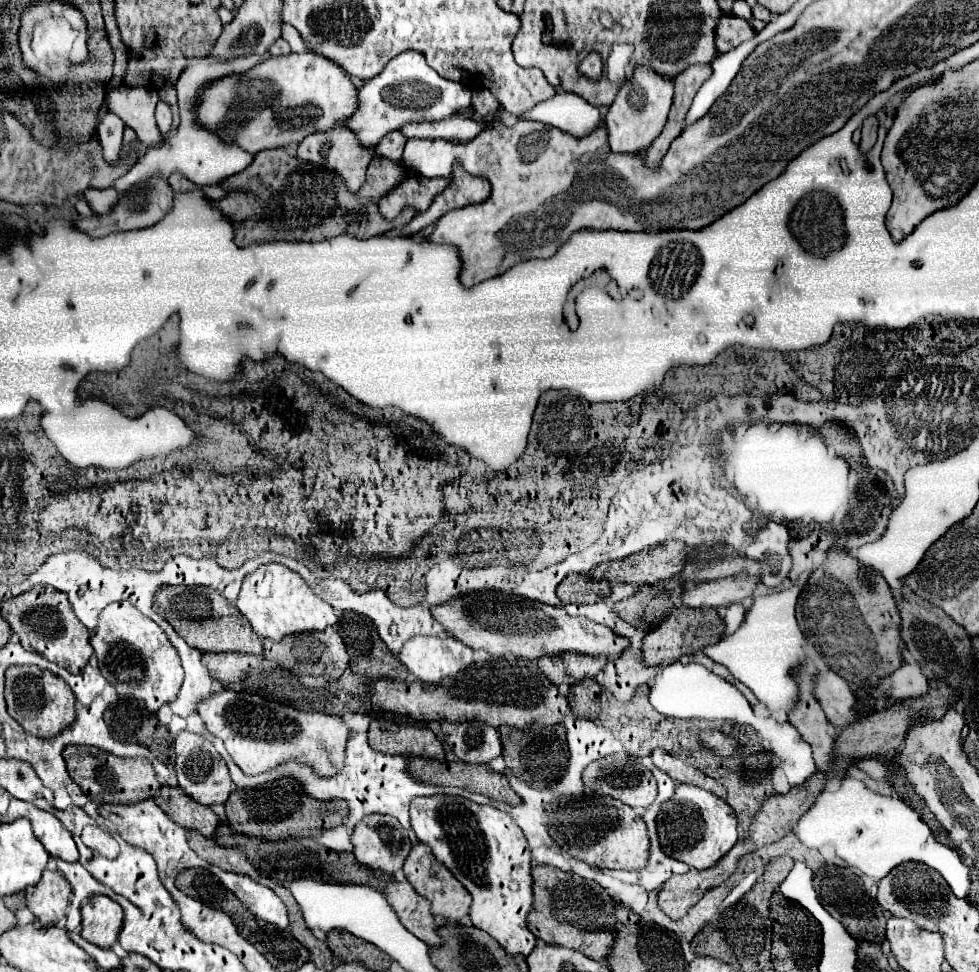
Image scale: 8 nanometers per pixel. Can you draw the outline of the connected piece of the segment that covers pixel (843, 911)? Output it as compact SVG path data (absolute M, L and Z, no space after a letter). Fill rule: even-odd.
M824 870L814 874L814 888L818 892L818 898L822 906L844 924L844 928L858 940L870 940L882 944L884 930L886 930L886 918L882 914L882 908L870 900L868 892L862 886L862 880L852 874L850 870Z

